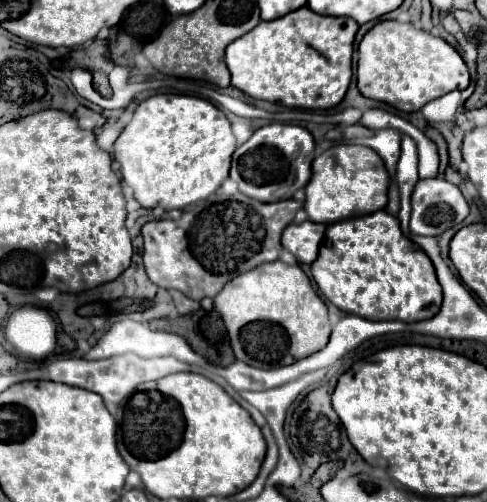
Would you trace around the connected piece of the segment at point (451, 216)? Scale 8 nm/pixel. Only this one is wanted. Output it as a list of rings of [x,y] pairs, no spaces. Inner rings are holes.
[[[419,179],[413,193],[411,193],[411,223],[409,229],[415,235],[441,235],[443,231],[459,225],[469,215],[469,205],[461,195],[459,187],[447,183],[445,179]]]

